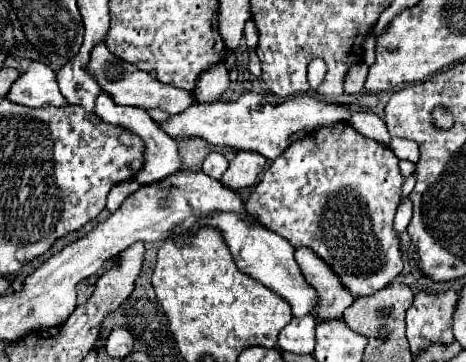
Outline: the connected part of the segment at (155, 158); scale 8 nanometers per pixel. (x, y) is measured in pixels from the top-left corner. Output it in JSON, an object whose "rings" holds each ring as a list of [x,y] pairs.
{"rings":[[[99,93],[97,97],[97,105],[95,105],[95,113],[105,121],[105,123],[111,123],[111,125],[117,125],[117,127],[123,127],[127,131],[131,131],[133,135],[137,135],[143,145],[145,145],[145,151],[143,151],[143,167],[139,169],[139,173],[135,175],[135,181],[139,185],[149,185],[149,183],[155,183],[159,179],[165,179],[167,175],[173,175],[181,169],[181,159],[179,159],[179,153],[177,153],[177,143],[175,139],[171,139],[151,117],[149,113],[145,113],[143,109],[139,107],[123,107],[123,105],[117,105],[111,95],[107,93]]]}

